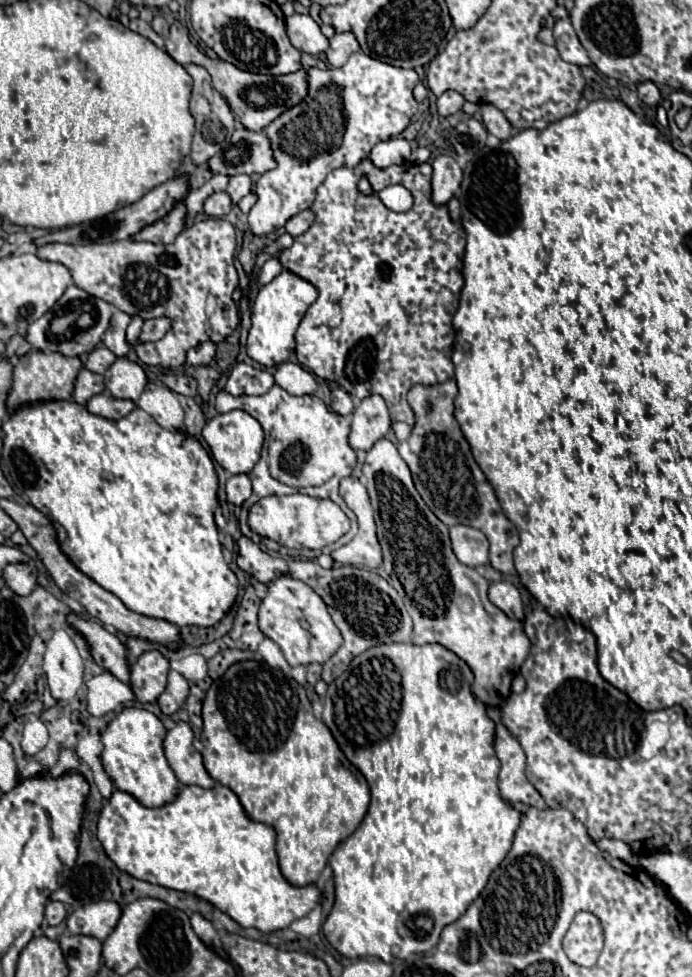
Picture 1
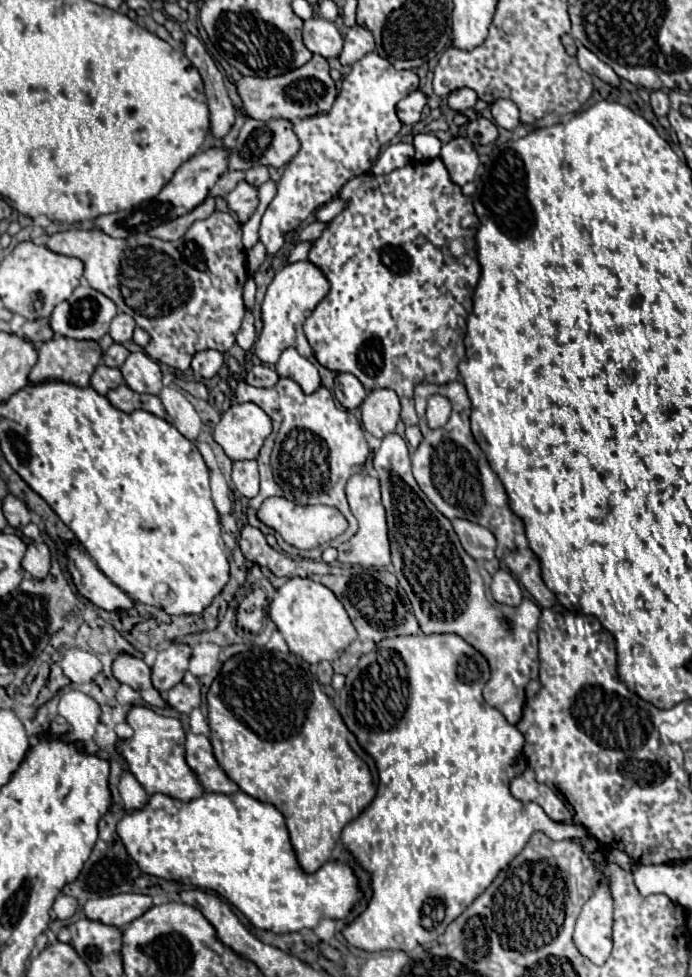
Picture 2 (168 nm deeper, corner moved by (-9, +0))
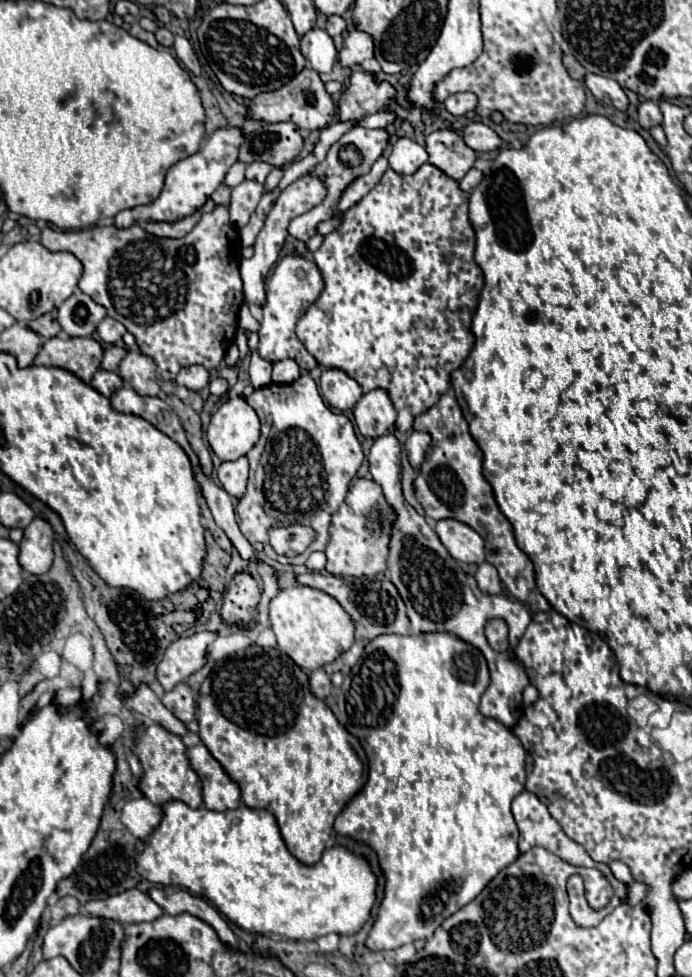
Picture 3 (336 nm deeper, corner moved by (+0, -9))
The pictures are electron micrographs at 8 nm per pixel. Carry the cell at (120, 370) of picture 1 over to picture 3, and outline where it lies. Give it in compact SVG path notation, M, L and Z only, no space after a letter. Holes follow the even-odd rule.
M128 351L128 355L120 363L118 375L124 379L124 383L130 383L130 387L138 395L152 395L152 397L160 395L154 361L138 351Z

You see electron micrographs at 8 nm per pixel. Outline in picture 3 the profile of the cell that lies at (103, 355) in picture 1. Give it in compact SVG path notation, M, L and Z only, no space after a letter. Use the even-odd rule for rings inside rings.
M110 345L106 351L104 351L104 359L102 359L102 369L104 371L118 371L118 365L120 361L124 359L126 355L126 349L124 347L118 347L118 345Z

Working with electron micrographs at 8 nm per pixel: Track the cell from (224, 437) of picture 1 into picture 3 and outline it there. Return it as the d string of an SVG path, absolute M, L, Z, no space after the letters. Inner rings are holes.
M230 397L212 415L206 439L222 461L236 461L246 455L260 437L260 421L244 397Z

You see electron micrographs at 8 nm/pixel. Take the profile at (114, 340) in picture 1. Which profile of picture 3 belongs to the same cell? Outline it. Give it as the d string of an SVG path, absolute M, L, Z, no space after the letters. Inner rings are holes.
M106 317L100 325L98 325L98 335L104 343L110 343L110 345L116 345L122 341L122 335L126 333L126 327L118 321L114 321L112 317Z

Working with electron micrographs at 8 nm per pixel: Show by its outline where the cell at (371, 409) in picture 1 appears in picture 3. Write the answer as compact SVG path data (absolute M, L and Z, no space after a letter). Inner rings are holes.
M374 389L356 403L354 407L354 419L356 427L364 437L382 437L388 433L388 429L396 421L396 411L392 407L392 401L388 399L388 393L382 389Z

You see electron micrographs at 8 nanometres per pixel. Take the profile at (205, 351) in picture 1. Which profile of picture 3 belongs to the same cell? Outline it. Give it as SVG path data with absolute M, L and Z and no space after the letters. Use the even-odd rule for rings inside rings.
M190 365L190 367L180 369L180 373L176 377L176 383L184 385L184 387L188 387L192 391L200 391L202 387L208 385L208 377L210 377L210 373L208 373L206 367L202 367L202 365Z

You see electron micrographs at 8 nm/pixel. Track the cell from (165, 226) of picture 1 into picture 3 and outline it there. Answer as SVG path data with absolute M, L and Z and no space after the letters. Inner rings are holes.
M208 199L202 209L198 209L196 213L184 217L182 221L174 221L174 223L144 223L142 229L150 235L156 235L156 237L170 237L170 239L178 239L178 237L184 237L186 233L190 233L194 229L194 225L200 221L200 217L208 211L212 211L216 205L212 199Z

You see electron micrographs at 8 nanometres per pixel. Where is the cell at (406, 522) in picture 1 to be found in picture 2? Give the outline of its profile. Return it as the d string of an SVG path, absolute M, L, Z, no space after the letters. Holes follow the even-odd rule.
M397 432L383 438L381 448L373 456L373 466L381 482L383 506L387 510L395 576L407 590L419 628L425 634L459 634L477 648L491 666L491 680L483 688L485 702L497 708L509 724L517 724L523 716L525 686L531 678L539 676L537 622L541 608L529 598L523 598L519 606L513 607L493 599L490 591L492 576L487 571L479 573L477 562L459 544L451 522L421 492L411 474L407 442ZM503 610L511 612L505 614ZM503 619L510 621L510 630L501 624Z

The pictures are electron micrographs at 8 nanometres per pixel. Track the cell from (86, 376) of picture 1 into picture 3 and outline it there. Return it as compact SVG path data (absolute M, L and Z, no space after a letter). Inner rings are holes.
M98 369L98 371L94 373L94 377L92 377L92 383L90 383L90 385L92 385L100 395L110 397L114 391L118 391L118 389L122 387L122 383L124 383L124 381L118 377L118 373Z

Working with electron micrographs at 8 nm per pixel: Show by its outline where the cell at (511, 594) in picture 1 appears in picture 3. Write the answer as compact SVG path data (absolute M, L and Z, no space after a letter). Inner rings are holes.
M482 563L478 567L478 573L476 573L476 581L478 581L478 587L482 593L486 595L500 595L502 593L502 583L500 583L500 577L496 573L496 569L488 563Z

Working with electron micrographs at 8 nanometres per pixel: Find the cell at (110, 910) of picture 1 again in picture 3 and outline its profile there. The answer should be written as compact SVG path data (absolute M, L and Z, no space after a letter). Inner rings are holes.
M130 889L128 893L120 893L116 897L108 897L104 901L90 901L84 905L84 913L92 917L112 919L122 925L154 921L164 911L142 891Z

